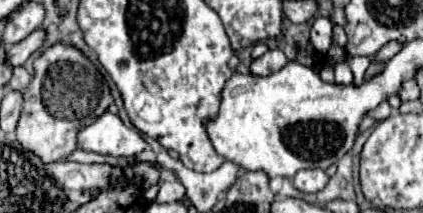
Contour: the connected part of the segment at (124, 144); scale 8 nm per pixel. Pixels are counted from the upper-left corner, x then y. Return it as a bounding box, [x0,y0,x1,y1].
[79,112,147,156]

